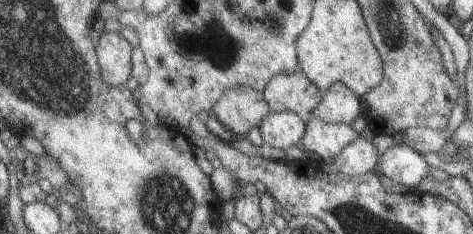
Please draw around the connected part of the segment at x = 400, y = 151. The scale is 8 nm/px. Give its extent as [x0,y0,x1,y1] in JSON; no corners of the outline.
[379,144,430,189]

